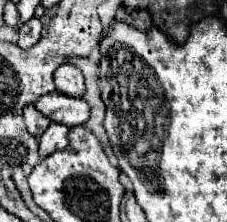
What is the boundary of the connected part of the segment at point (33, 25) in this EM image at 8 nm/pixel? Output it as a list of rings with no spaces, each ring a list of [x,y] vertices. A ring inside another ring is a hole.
[[[31,18],[29,22],[25,22],[21,28],[19,28],[19,40],[17,40],[17,46],[21,48],[31,48],[39,42],[41,38],[41,20],[39,18]]]

